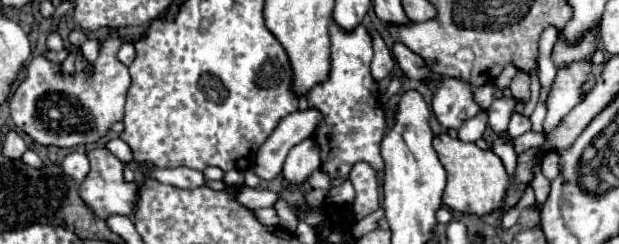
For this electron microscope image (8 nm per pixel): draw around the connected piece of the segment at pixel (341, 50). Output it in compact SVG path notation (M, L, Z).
M331 21L329 25L329 37L331 37L331 71L329 71L329 79L323 83L317 83L309 89L307 93L307 101L309 107L317 107L325 119L321 123L321 127L317 127L315 131L315 139L317 145L321 147L321 169L325 173L331 175L331 179L347 179L351 167L357 161L367 161L371 163L377 171L383 169L383 157L379 153L379 143L385 135L385 117L383 111L379 107L379 91L377 91L377 83L371 77L369 65L373 59L373 41L371 35L367 31L367 27L357 25L353 31L345 31L343 27L339 27L335 21Z

